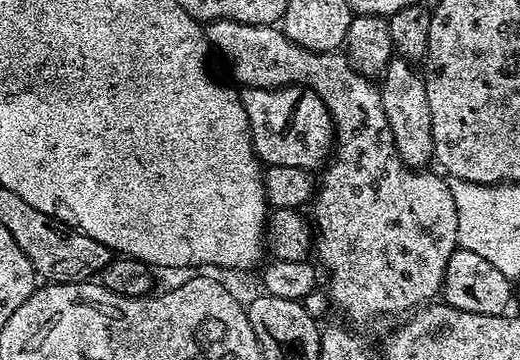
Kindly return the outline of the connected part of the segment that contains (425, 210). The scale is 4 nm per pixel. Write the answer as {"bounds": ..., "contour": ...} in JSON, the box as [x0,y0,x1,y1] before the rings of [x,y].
{"bounds":[204,19,458,321],"contour":[[[220,19],[219,21],[209,22],[204,29],[206,40],[211,46],[214,45],[222,52],[224,60],[230,64],[230,73],[239,81],[239,86],[247,89],[284,89],[288,85],[300,85],[312,91],[316,91],[316,95],[320,95],[320,99],[324,99],[324,103],[328,107],[330,117],[334,121],[334,147],[332,156],[329,158],[328,164],[321,170],[320,184],[317,186],[316,192],[312,198],[312,210],[314,209],[314,217],[312,215],[312,225],[316,230],[316,255],[318,251],[317,264],[330,272],[330,293],[329,300],[342,313],[347,313],[354,321],[370,321],[373,317],[382,317],[385,313],[402,313],[409,314],[411,311],[425,306],[427,303],[433,302],[435,298],[442,292],[442,280],[446,274],[448,267],[448,259],[454,254],[458,248],[458,232],[456,231],[456,199],[452,199],[452,191],[450,190],[450,181],[445,176],[437,177],[434,173],[426,173],[430,171],[419,171],[417,168],[405,165],[400,159],[400,155],[396,151],[396,143],[392,139],[392,131],[388,127],[388,115],[384,113],[384,103],[382,102],[381,88],[371,78],[360,75],[351,67],[349,59],[341,52],[332,53],[313,53],[292,43],[292,39],[288,39],[281,28],[274,25],[253,25],[252,23],[240,23],[232,19]]]}

